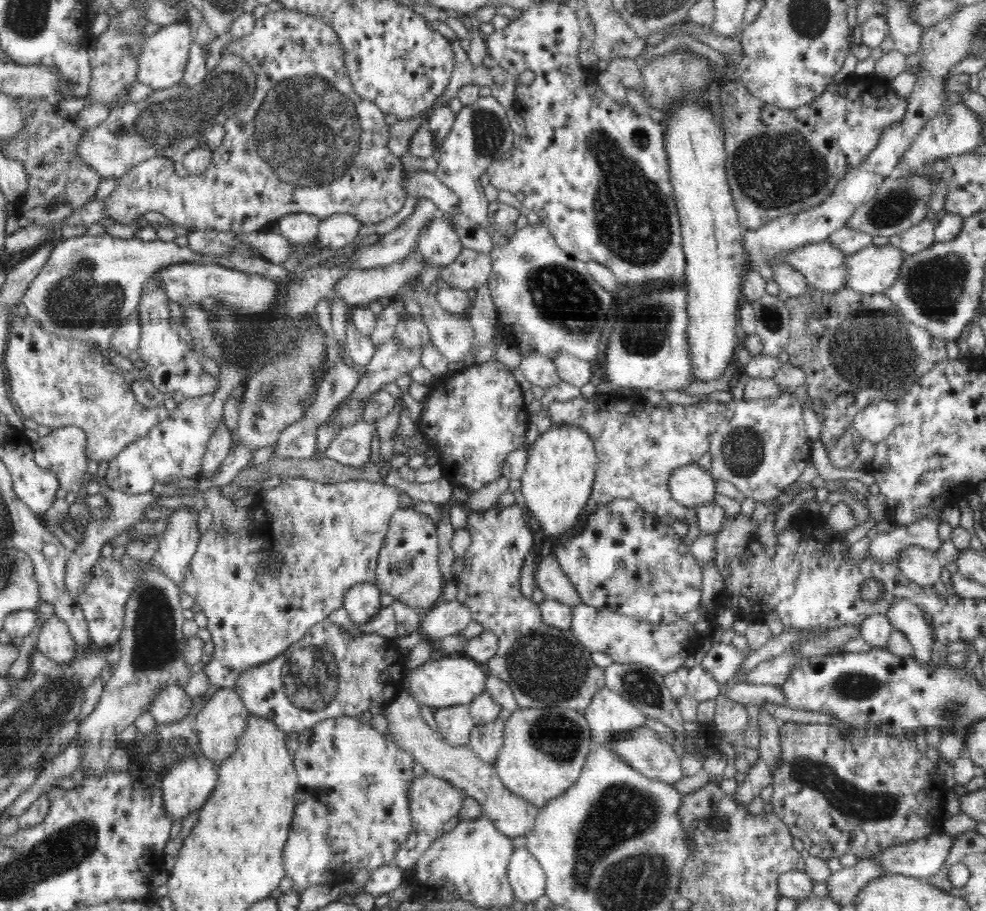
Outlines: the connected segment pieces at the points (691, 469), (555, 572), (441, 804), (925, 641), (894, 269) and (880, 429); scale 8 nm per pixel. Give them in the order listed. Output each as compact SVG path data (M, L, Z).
M698 464L678 468L669 481L671 496L682 505L695 508L714 502L716 479Z
M540 556L536 570L536 584L546 598L556 600L566 606L574 607L582 603L581 597L572 585L572 581L564 574L560 563L554 558Z
M419 776L412 778L412 786L408 790L408 804L410 815L412 815L412 830L408 834L408 840L400 846L400 850L394 856L394 864L403 869L410 869L417 860L433 843L444 834L444 824L458 815L460 808L462 808L462 801L468 796L458 790L453 784L441 780L441 778L429 778L428 776L423 780Z
M898 601L888 608L884 615L888 617L892 627L906 635L914 647L914 659L925 665L930 660L934 644L935 629L928 625L920 607L910 601Z
M870 244L866 248L847 255L848 287L862 294L882 294L894 286L900 274L900 266L905 260L905 252L890 244L880 246Z
M874 400L858 412L853 420L853 428L862 438L877 445L892 434L897 422L896 401Z

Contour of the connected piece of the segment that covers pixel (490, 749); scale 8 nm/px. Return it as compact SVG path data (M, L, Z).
M506 714L498 716L488 724L476 725L472 728L469 747L478 755L482 762L494 762L503 746L503 730Z

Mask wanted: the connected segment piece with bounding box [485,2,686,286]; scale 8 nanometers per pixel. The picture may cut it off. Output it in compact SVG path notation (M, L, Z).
M555 2L540 3L532 6L526 13L519 12L512 18L512 23L504 30L496 30L493 34L485 37L487 52L494 58L498 66L508 71L512 76L520 76L526 70L532 70L535 77L530 84L516 84L515 101L512 108L518 113L526 126L520 135L521 141L518 148L513 149L513 154L508 159L500 159L493 162L487 170L489 184L500 190L508 190L516 196L521 206L534 211L540 219L540 224L546 226L550 234L554 235L557 245L568 254L574 255L578 260L588 263L598 262L606 266L614 276L617 282L624 286L664 286L680 283L683 280L686 267L686 256L683 251L683 238L681 237L680 216L677 211L675 196L670 182L669 164L667 164L667 154L664 142L664 126L658 119L650 119L648 116L638 115L634 109L627 103L618 104L614 102L600 88L596 90L586 90L588 80L584 78L586 72L579 63L579 48L582 40L578 16L575 14L573 6L558 5Z

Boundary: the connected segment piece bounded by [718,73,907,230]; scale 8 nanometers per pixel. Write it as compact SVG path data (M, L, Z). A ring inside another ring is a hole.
M855 73L842 82L830 83L810 104L795 109L763 103L739 80L723 80L718 95L725 130L726 176L738 220L745 230L756 230L775 218L806 212L824 202L834 192L836 184L876 148L880 134L889 125L903 120L907 106L907 99L892 89L890 81L866 82Z

